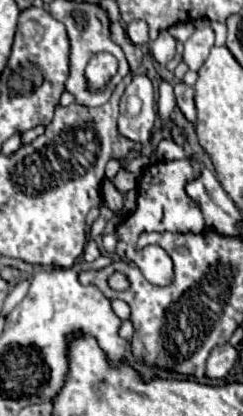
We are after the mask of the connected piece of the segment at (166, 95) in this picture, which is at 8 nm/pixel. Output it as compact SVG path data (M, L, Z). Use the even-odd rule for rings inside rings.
M161 81L159 85L159 115L163 119L163 125L169 125L169 113L175 107L175 95L173 95L173 87L165 81Z

